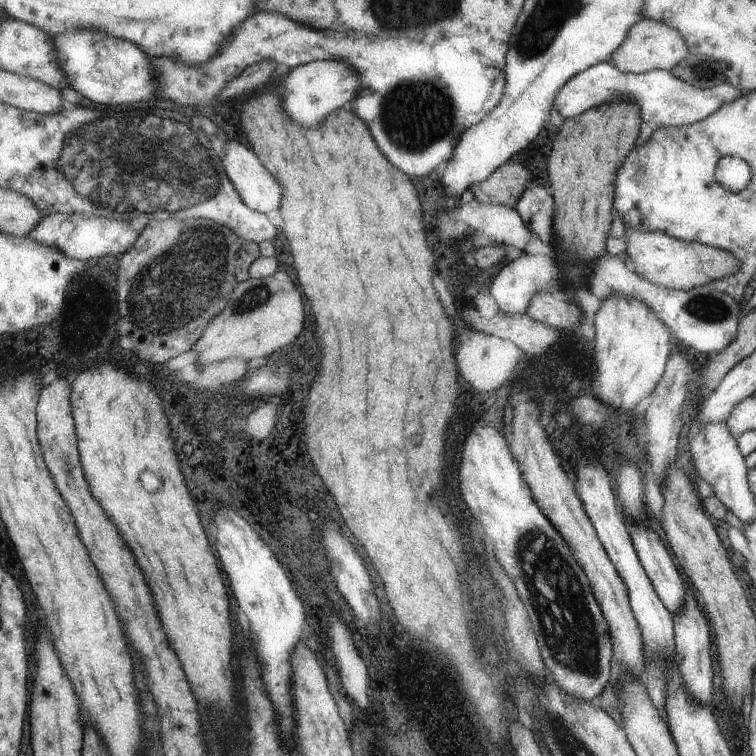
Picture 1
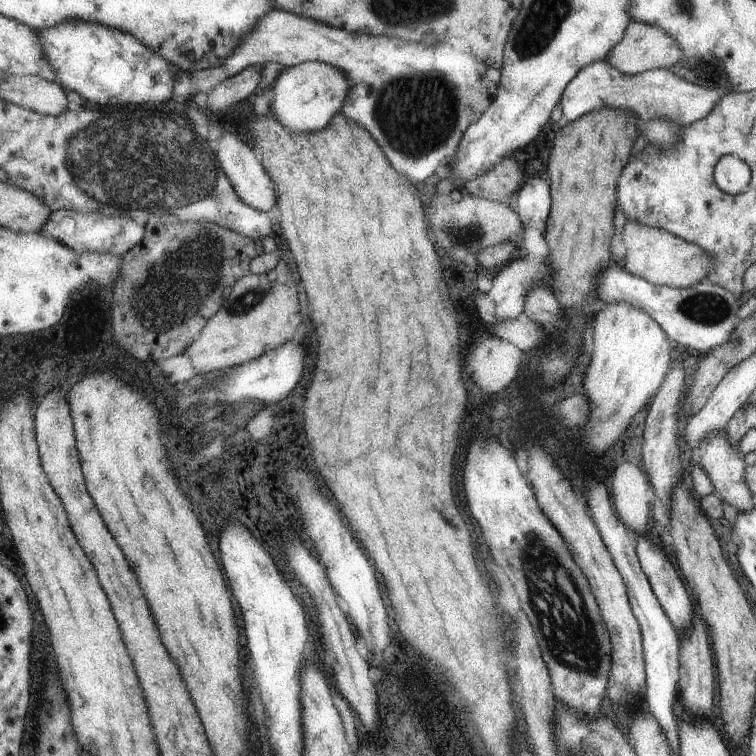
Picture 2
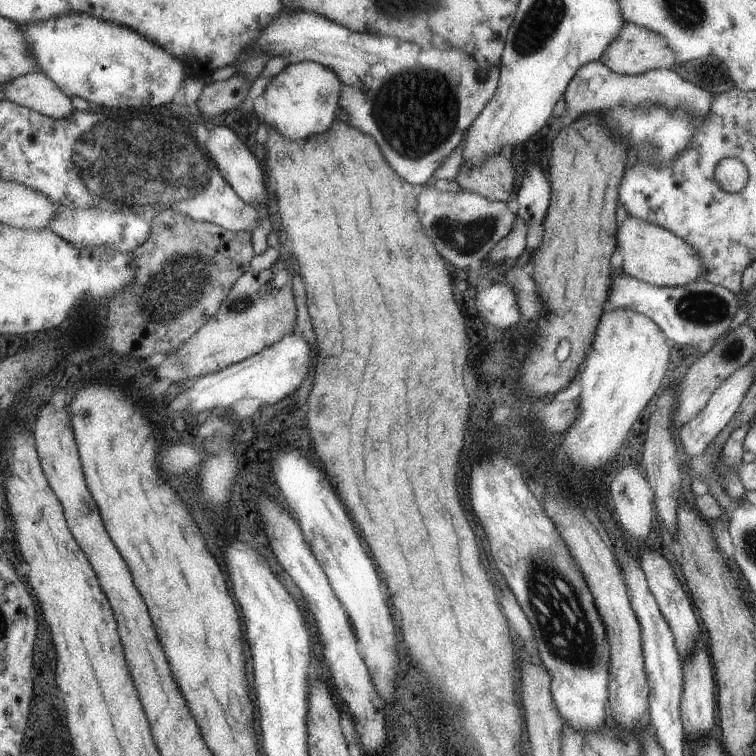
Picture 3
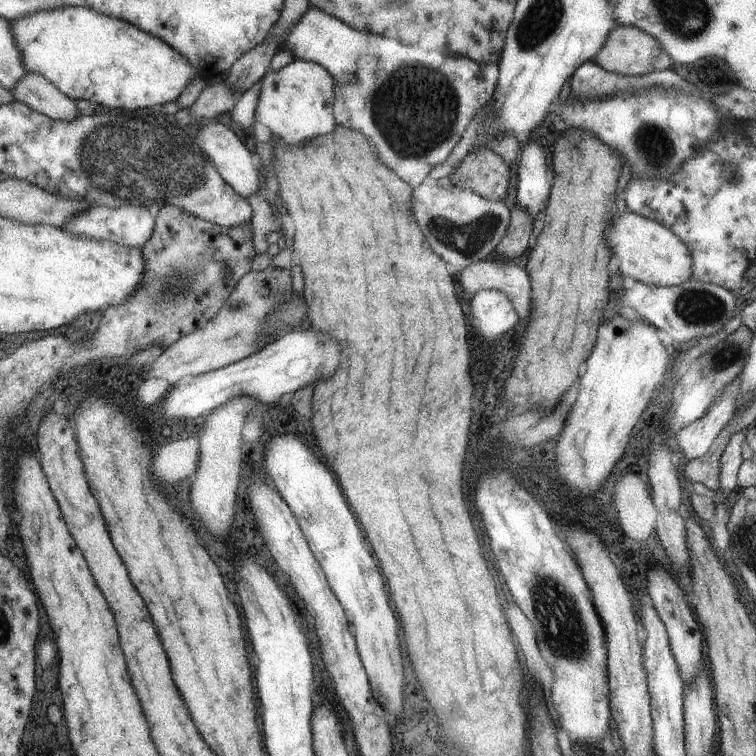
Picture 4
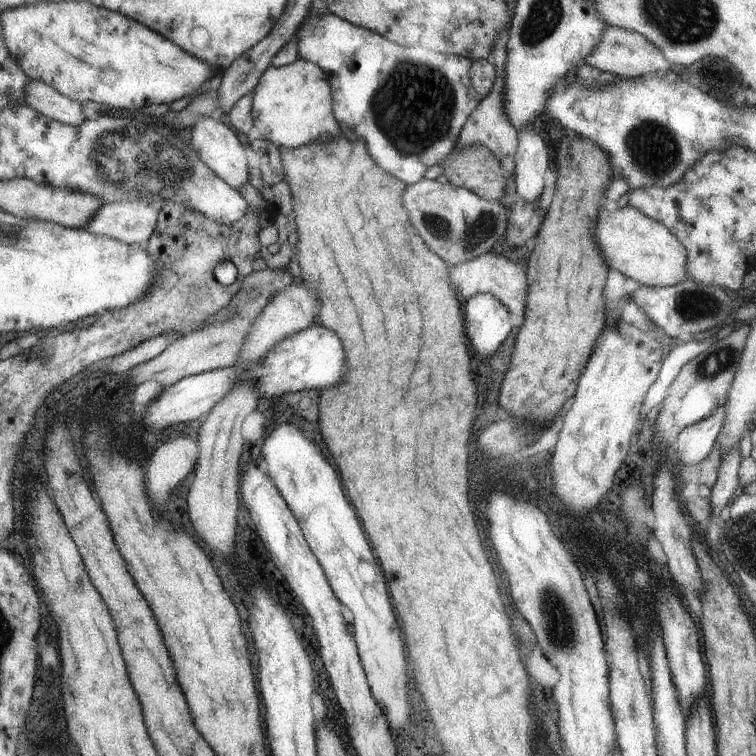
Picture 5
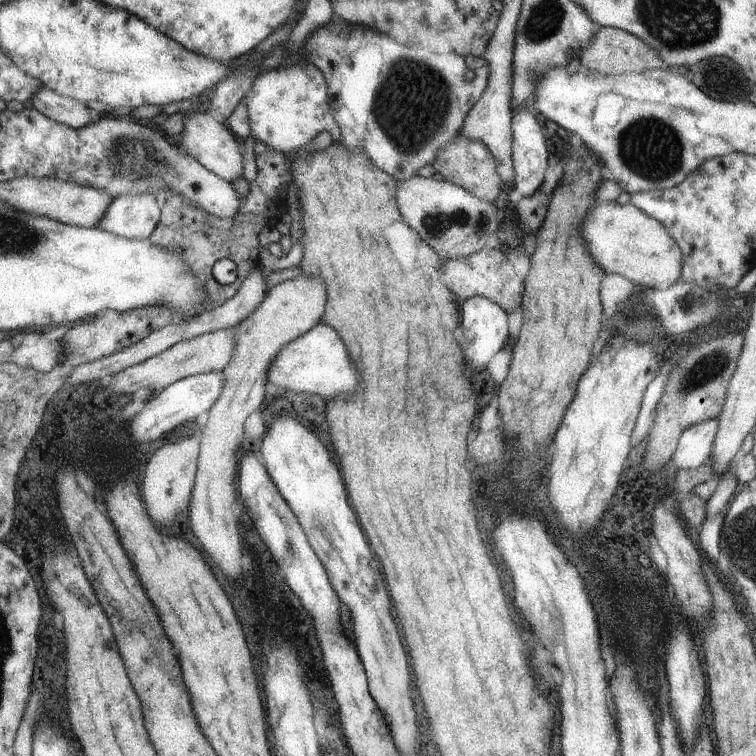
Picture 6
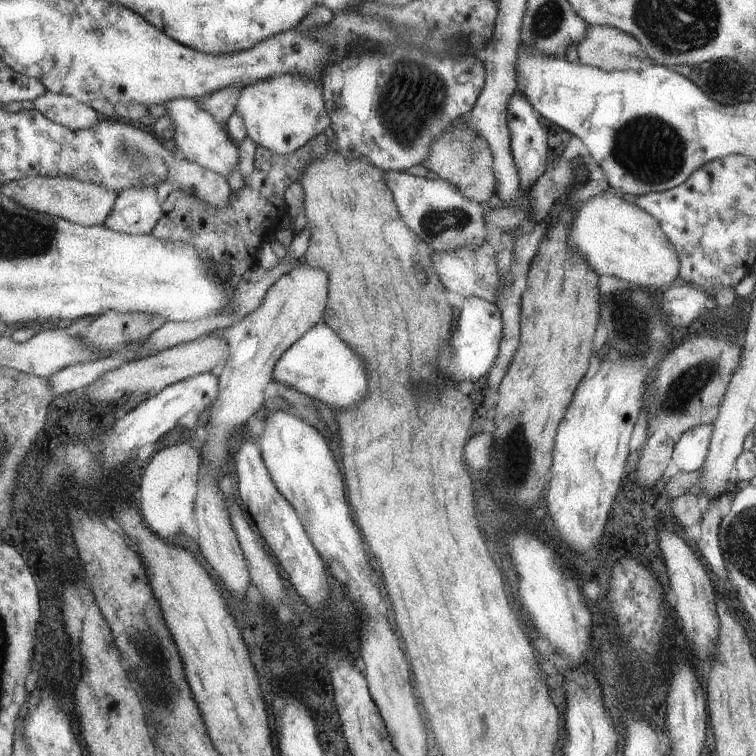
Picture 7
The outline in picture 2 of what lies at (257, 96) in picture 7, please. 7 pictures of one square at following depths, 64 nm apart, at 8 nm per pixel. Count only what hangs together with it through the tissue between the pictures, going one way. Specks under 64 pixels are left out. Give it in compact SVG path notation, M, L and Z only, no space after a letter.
M305 61L295 66L284 67L274 81L268 110L289 132L323 130L327 122L342 110L343 100L351 88L350 81L343 76L339 68L319 61Z

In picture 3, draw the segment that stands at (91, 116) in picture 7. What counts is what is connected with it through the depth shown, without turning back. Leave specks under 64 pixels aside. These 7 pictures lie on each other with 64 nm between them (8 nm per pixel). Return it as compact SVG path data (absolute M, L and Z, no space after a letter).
M27 73L1 85L5 100L53 119L71 114L70 98L42 73Z

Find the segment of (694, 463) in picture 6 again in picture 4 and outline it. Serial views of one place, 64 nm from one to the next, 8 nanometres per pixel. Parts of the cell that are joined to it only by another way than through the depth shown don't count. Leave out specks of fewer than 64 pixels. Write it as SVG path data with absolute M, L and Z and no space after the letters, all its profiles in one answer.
M739 374L723 388L719 398L715 398L715 402L705 410L701 418L693 420L691 424L676 432L673 447L683 452L687 460L706 456L709 444L735 412L737 392L739 392Z

